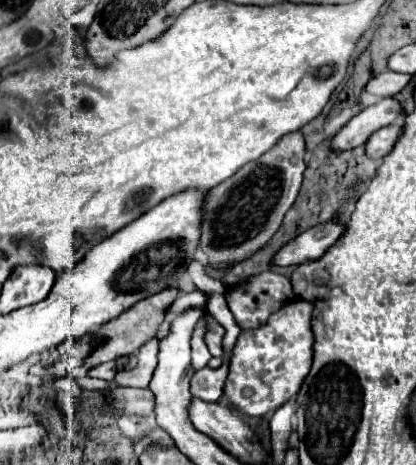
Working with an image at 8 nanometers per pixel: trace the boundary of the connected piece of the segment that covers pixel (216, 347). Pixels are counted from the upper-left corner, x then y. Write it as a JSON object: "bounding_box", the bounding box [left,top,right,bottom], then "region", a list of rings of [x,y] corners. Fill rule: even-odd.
{"bounding_box":[205,314,223,358],"region":[[[207,314],[207,324],[209,324],[209,332],[205,336],[205,342],[207,342],[207,348],[213,356],[217,358],[223,358],[223,348],[221,348],[221,340],[223,340],[223,326],[219,322],[215,322],[209,314]]]}

